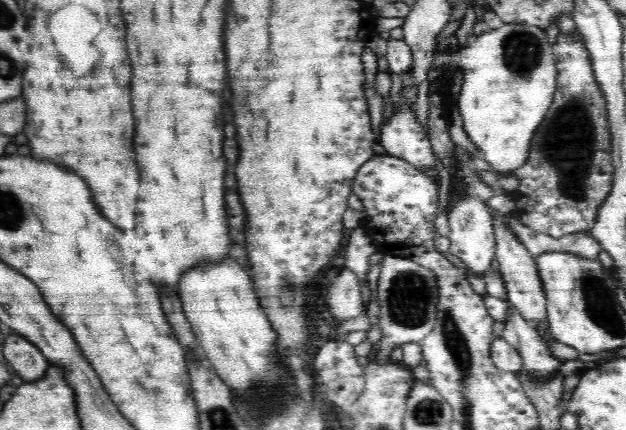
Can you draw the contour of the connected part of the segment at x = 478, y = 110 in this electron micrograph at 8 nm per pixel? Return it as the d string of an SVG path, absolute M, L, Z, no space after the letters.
M504 24L502 27L497 29L490 29L489 31L483 32L477 37L471 38L468 44L460 48L456 53L453 63L463 69L463 84L459 92L458 107L460 115L463 119L463 128L466 131L469 139L474 143L477 149L480 149L484 153L485 161L487 161L491 168L499 173L499 175L508 175L513 173L516 169L523 167L528 159L528 153L532 149L530 143L532 143L532 137L536 133L536 129L540 127L540 123L543 123L546 119L547 111L551 107L553 97L557 86L557 69L554 52L552 52L552 45L548 42L548 36L540 28L536 26L528 26L523 24Z

